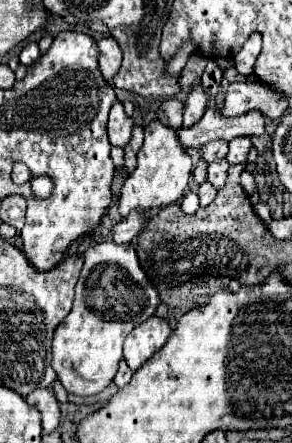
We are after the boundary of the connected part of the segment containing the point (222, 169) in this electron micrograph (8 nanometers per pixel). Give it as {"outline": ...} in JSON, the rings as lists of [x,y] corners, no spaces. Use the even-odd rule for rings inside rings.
{"outline":[[[219,159],[215,163],[209,163],[207,167],[207,181],[215,187],[215,189],[221,189],[225,185],[225,179],[227,179],[227,167],[229,163],[225,159]]]}

